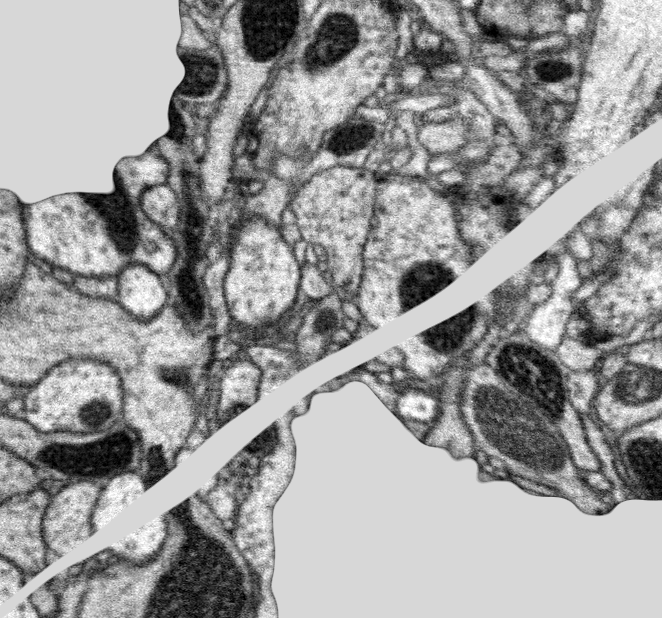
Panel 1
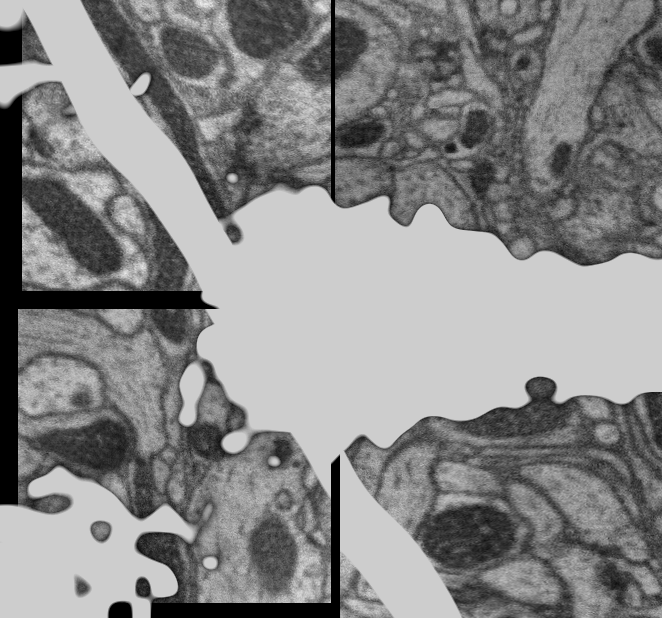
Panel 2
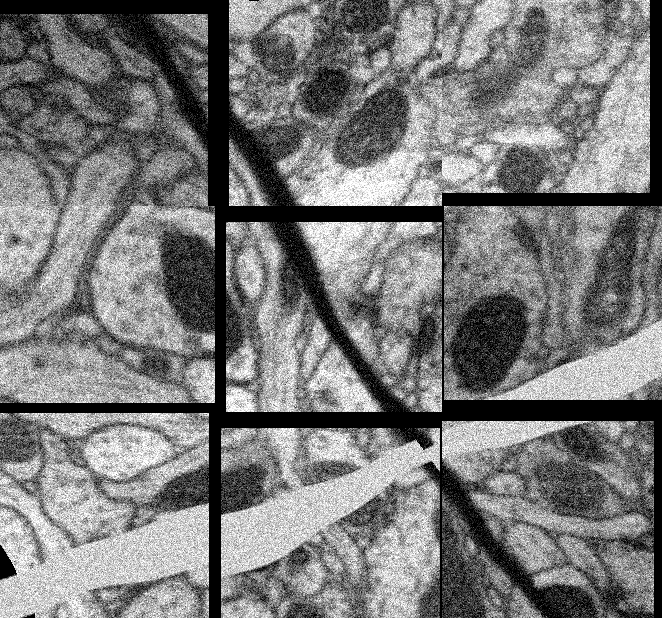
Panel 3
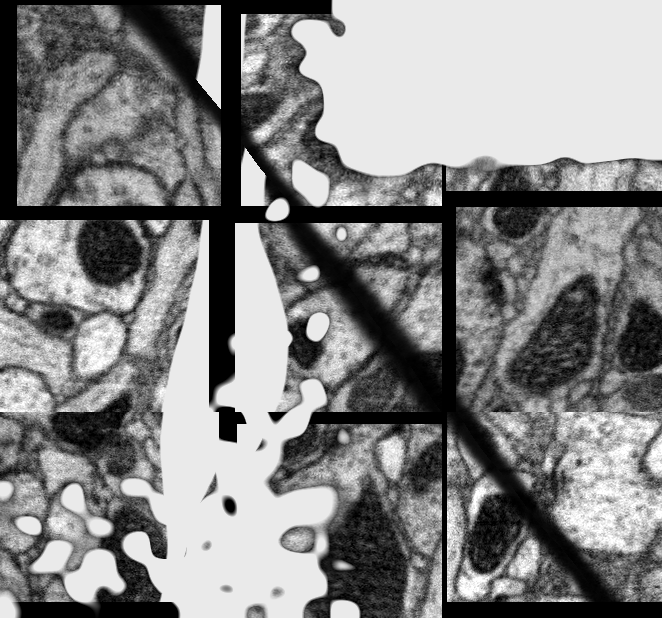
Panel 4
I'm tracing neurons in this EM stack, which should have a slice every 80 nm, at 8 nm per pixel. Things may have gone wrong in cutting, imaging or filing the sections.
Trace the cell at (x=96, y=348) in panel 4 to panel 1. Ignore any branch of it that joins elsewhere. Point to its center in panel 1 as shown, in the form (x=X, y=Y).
(x=140, y=292)

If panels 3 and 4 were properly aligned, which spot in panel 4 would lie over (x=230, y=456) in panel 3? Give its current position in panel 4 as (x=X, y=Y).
(x=95, y=401)

